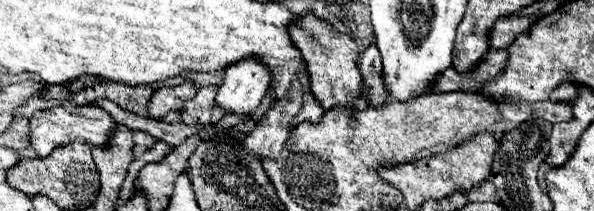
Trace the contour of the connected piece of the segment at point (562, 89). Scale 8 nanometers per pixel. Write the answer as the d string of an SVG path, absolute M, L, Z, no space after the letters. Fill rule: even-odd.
M562 83L560 87L556 87L556 91L552 91L552 95L550 95L550 99L552 101L574 101L576 99L576 95L578 95L578 89L576 89L576 85L570 85L570 83Z

